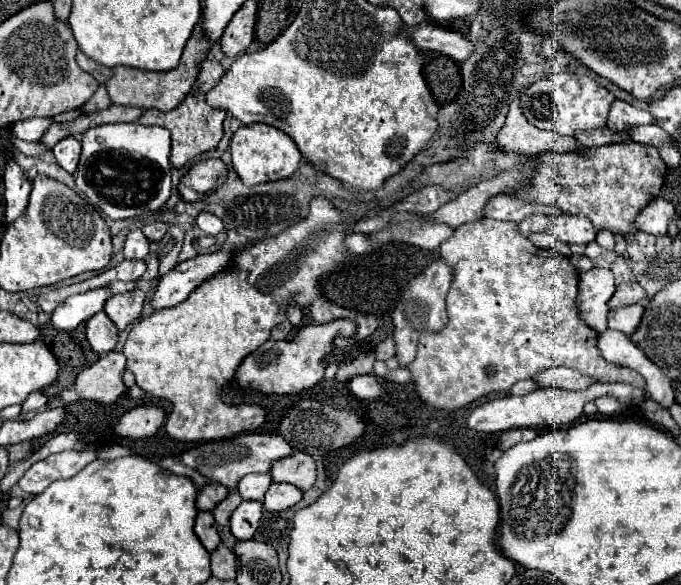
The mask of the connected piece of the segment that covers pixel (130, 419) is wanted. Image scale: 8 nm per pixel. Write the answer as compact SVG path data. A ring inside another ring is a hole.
M140 406L122 416L116 424L116 434L126 438L144 438L156 434L160 428L160 408L156 406Z

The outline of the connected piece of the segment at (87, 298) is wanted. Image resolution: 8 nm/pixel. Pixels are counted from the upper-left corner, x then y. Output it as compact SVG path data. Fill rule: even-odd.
M106 288L70 296L52 312L50 322L58 330L74 330L78 324L90 320L96 312L100 312L108 298L110 298L110 292Z

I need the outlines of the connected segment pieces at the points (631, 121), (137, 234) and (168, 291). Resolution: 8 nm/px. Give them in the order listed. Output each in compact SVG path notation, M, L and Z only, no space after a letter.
M616 100L612 104L612 112L608 116L608 126L612 130L616 130L616 132L628 132L630 128L638 126L640 122L654 122L654 118L650 116L650 112L640 110L640 108L634 108L628 102Z
M132 230L124 242L124 258L126 260L144 260L148 254L150 242L142 234L142 230Z
M214 252L180 262L174 270L160 278L152 294L152 308L158 312L186 300L188 294L206 280L206 276L222 272L230 264L230 260L230 252Z

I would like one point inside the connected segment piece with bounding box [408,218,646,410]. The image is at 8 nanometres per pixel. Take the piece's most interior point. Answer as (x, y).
(512, 306)

